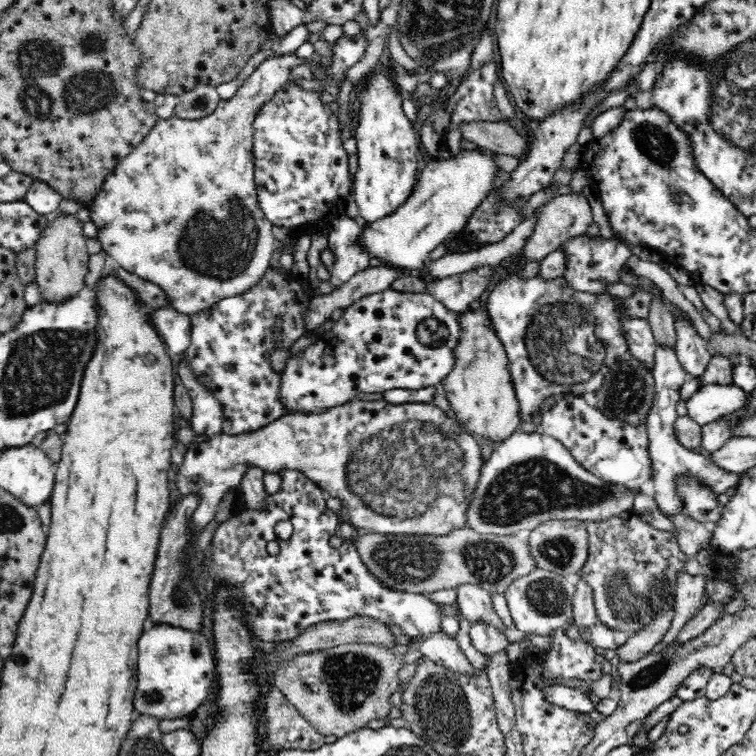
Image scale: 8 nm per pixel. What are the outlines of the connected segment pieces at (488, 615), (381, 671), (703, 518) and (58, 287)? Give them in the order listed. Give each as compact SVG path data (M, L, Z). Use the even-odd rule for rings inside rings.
M464 584L456 588L456 602L462 616L470 623L479 620L479 622L495 626L500 633L506 630L506 625L492 605L491 592L474 584Z
M347 643L311 653L300 653L284 661L272 675L275 686L288 702L293 704L320 734L343 737L345 734L363 729L370 720L387 716L392 706L390 696L403 686L398 675L404 666L402 660L402 654L394 654L388 647L369 643Z
M690 473L680 475L675 485L678 497L684 504L684 515L709 528L721 520L723 507L718 503L712 487L708 487L696 475Z
M74 214L56 215L42 230L34 246L35 255L32 260L36 274L35 283L38 285L39 293L44 297L43 300L48 303L63 304L85 288L89 254L86 250L88 238L82 232L82 225Z

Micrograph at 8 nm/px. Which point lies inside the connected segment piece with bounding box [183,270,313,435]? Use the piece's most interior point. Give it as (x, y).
(231, 342)

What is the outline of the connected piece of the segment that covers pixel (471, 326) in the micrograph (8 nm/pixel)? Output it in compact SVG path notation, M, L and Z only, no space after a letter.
M469 308L457 313L457 319L461 331L454 349L455 361L452 370L441 382L440 389L450 401L460 428L470 437L476 434L498 444L516 430L520 430L522 422L515 386L509 371L508 355L496 335L496 327L488 311Z

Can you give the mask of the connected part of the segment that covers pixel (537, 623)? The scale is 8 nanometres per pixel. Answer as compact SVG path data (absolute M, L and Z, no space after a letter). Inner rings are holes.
M535 568L531 574L518 578L508 586L504 596L515 627L524 633L551 636L558 628L565 628L572 616L574 588L579 575L561 576L542 568Z

